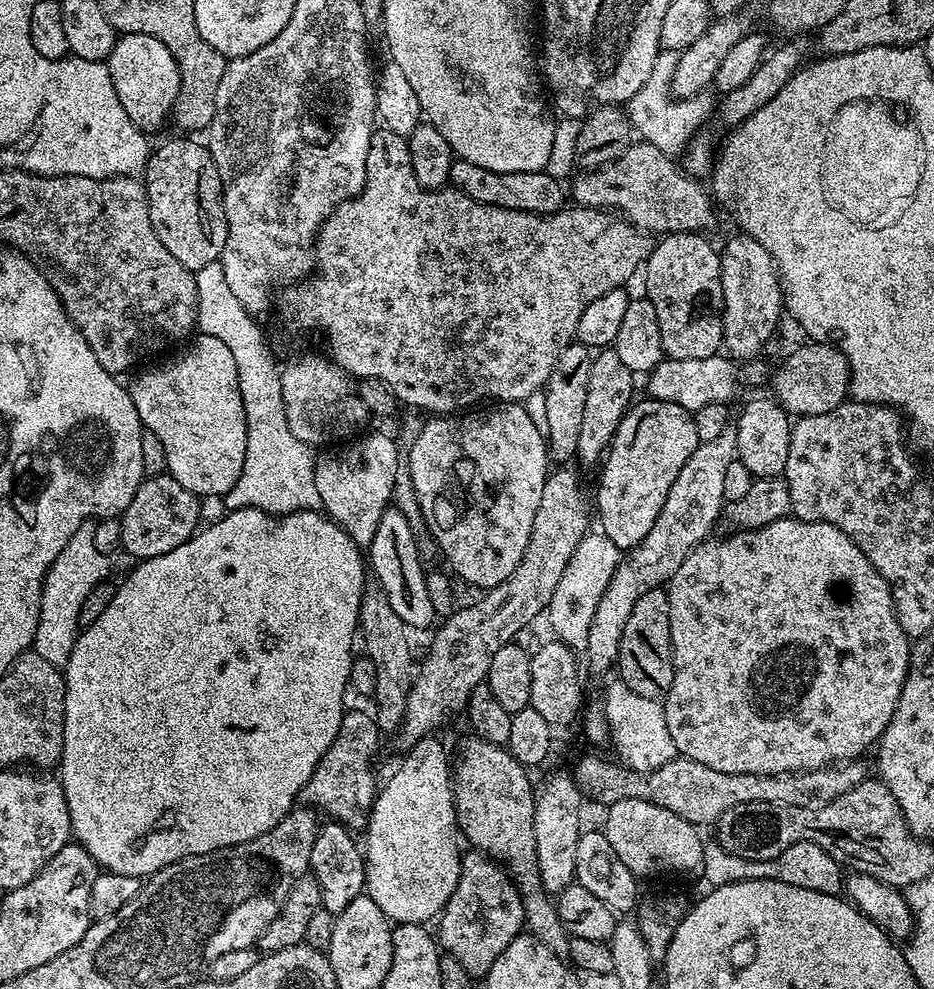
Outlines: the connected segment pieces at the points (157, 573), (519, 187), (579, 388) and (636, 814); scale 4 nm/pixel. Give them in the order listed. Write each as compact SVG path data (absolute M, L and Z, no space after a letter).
M233 508L227 514L229 516L214 521L209 528L207 526L201 527L196 535L191 536L186 542L182 542L182 546L178 546L166 554L158 554L158 558L139 561L135 565L137 568L125 578L124 585L121 583L117 587L110 606L106 606L106 610L102 610L102 615L96 621L87 624L83 631L77 635L74 650L70 654L68 663L63 665L62 668L66 698L64 699L64 745L58 765L58 779L66 794L66 806L70 810L72 835L75 843L84 847L96 859L96 863L101 869L114 874L130 874L131 876L147 878L174 862L186 859L187 856L201 856L202 854L210 854L219 848L245 844L262 834L266 834L266 830L278 826L278 822L283 816L292 811L297 803L302 786L306 786L306 782L310 782L322 754L326 754L330 742L334 742L334 734L338 734L338 726L346 711L344 692L349 691L348 675L354 659L352 639L357 639L358 636L360 603L366 587L366 579L364 580L364 572L366 576L365 553L359 544L352 541L350 534L346 534L346 530L342 530L335 520L319 511L289 512L287 516L273 516L271 512L263 512L257 508Z
M456 158L450 166L448 178L451 187L466 193L470 198L506 210L532 212L535 216L548 216L551 212L559 212L566 204L565 185L553 178L546 170L542 172L499 172L498 170L486 170L486 166L474 166L474 162Z
M579 342L568 344L566 350L558 354L558 362L554 362L554 370L542 389L546 398L548 455L560 466L567 465L578 450L578 434L582 434L582 413L586 407L586 382L590 382L592 358L593 353L584 344Z
M620 799L609 805L608 822L602 829L618 858L638 878L664 872L696 872L703 869L705 841L695 825L673 811L644 799Z

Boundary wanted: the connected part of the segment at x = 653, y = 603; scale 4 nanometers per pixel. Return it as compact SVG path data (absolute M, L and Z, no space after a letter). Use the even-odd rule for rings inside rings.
M663 587L646 590L646 594L642 594L638 602L634 602L634 610L630 610L630 618L626 621L626 630L622 630L619 672L619 679L630 686L634 694L659 701L667 696L674 682L676 667L670 634L670 598Z

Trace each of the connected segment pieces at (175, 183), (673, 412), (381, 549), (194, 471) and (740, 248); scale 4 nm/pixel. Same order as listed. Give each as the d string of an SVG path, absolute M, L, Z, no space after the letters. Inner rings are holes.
M180 138L184 140L168 140L160 149L153 151L148 158L148 165L142 173L142 183L146 190L150 222L154 226L154 234L162 238L162 246L182 262L192 273L202 270L202 266L217 263L226 246L228 223L224 213L224 187L218 174L218 166L214 166L214 158L207 147L196 138Z
M651 398L637 399L632 407L622 418L618 430L612 439L612 445L602 461L604 473L600 476L600 489L594 492L594 504L600 507L600 524L602 535L614 546L622 550L631 550L646 534L650 534L650 526L658 518L662 506L666 502L666 494L670 486L674 486L674 478L686 466L686 458L694 454L694 450L700 445L698 430L694 430L694 418L682 406L674 402L662 402Z
M389 506L382 514L382 520L378 522L378 530L374 533L368 552L371 575L372 572L376 575L373 576L375 583L379 584L386 598L390 598L394 614L402 618L405 628L431 629L437 623L438 617L430 602L430 593L426 590L426 568L420 565L420 548L416 545L416 536L412 533L412 524L408 521L407 514L399 512L396 506Z
M200 334L188 346L185 352L178 353L163 366L142 373L134 386L131 385L132 401L138 410L141 425L161 439L166 453L167 475L182 482L182 486L186 486L186 490L195 496L223 497L232 489L234 482L238 482L246 458L248 415L240 393L238 366L234 362L234 354L230 354L222 338Z
M739 234L725 242L719 249L724 299L723 351L737 362L752 362L776 332L780 312L785 311L784 292L780 288L780 274L772 255L750 235Z

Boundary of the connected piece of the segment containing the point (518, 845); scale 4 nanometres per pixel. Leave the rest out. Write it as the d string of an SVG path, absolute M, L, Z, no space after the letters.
M471 738L460 748L460 761L454 764L454 799L459 835L469 840L475 851L492 857L506 869L524 899L527 931L550 946L563 961L568 960L569 934L556 913L555 903L544 891L536 857L534 810L537 793L532 792L529 769L511 755L507 747Z

